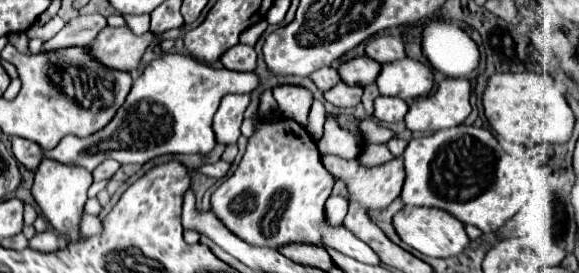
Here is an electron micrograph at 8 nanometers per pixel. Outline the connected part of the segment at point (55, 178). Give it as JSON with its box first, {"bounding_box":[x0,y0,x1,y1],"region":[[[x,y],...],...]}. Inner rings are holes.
{"bounding_box":[31,156,93,236],"region":[[[43,156],[39,168],[35,170],[35,182],[31,192],[43,216],[49,220],[53,228],[69,236],[79,236],[79,218],[83,214],[83,206],[87,202],[87,188],[91,186],[91,182],[93,182],[93,176],[85,168],[71,168],[55,160],[47,160]]]}

